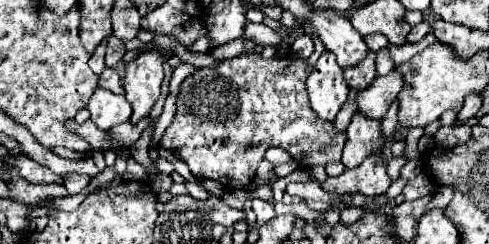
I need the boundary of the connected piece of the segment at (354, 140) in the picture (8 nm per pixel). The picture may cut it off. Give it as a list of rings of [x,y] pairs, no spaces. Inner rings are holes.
[[[355,114],[347,128],[347,142],[343,148],[343,166],[347,170],[357,168],[365,158],[373,154],[381,154],[383,138],[381,138],[381,122],[365,118],[363,114]]]

